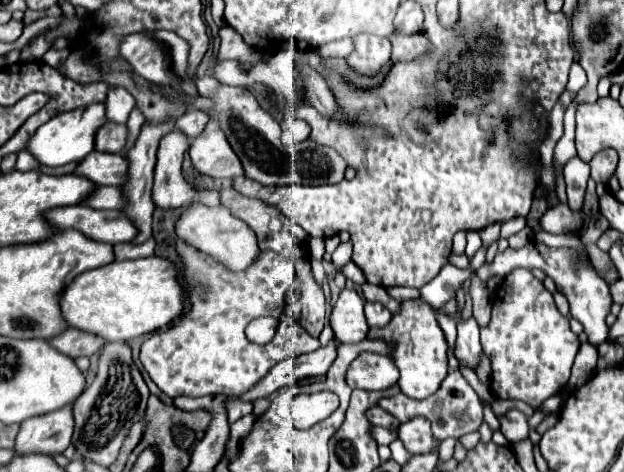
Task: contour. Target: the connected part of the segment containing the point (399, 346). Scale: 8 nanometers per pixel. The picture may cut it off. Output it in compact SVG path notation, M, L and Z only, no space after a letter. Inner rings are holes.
M420 298L402 300L400 310L392 316L392 322L380 330L370 328L368 338L376 338L376 340L388 342L392 346L390 358L396 364L396 368L400 370L398 386L400 386L402 394L406 394L410 398L424 400L424 398L432 396L448 374L448 356L446 356L448 342L436 320L434 308L430 304L424 304Z

